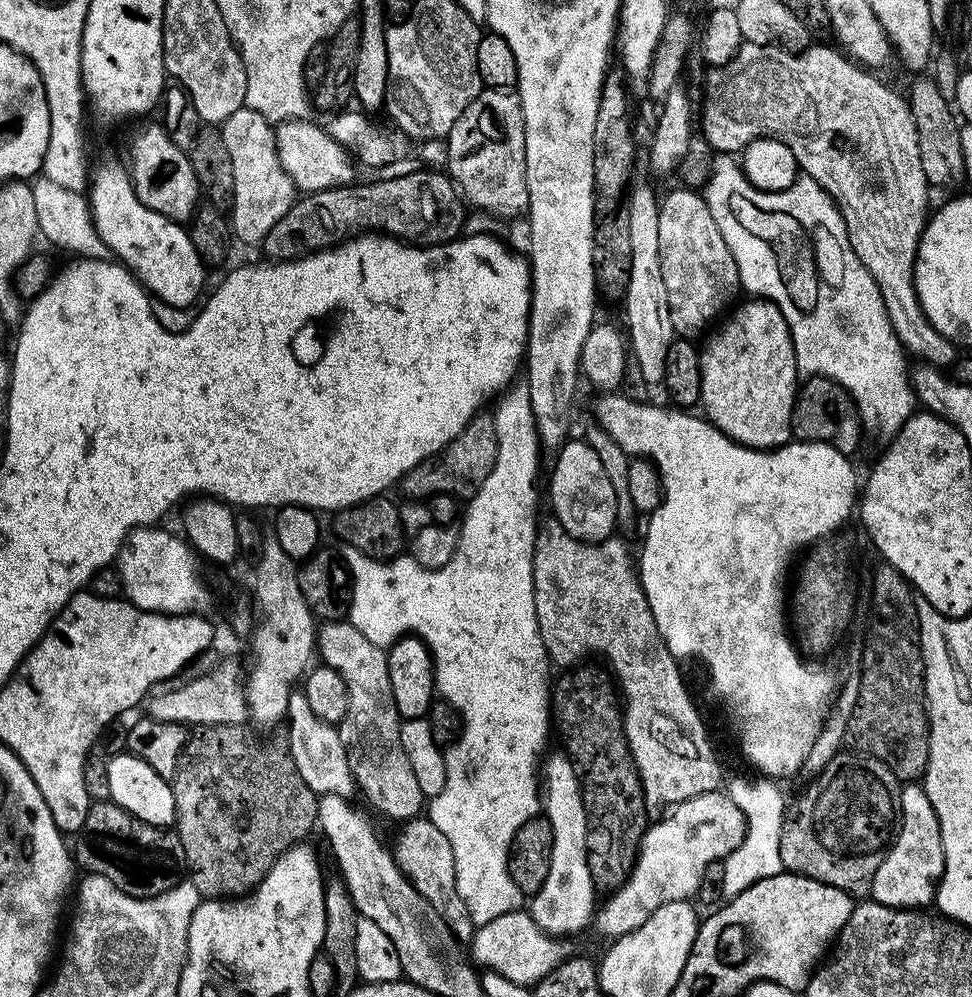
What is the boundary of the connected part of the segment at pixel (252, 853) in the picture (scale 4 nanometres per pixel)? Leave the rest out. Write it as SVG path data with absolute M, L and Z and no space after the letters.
M233 722L231 724L206 724L197 727L189 735L186 746L180 755L176 777L170 782L174 794L174 806L176 807L174 830L182 838L182 850L186 850L186 862L188 863L186 872L190 877L190 883L200 891L201 897L204 898L239 898L255 890L266 878L266 874L270 874L274 862L278 862L288 849L297 847L303 841L300 839L311 828L317 827L316 815L320 805L318 794L314 790L310 790L310 786L306 786L306 782L302 782L302 774L298 774L287 747L280 745L279 748L276 744L259 744L254 737L248 736L246 729L239 728L238 725L239 723Z

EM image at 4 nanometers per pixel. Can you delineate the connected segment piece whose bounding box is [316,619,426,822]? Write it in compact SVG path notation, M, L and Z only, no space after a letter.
M347 619L321 623L316 647L319 659L321 656L324 659L321 661L342 674L342 680L346 682L348 713L338 727L359 795L364 795L382 815L393 816L399 822L419 817L426 798L418 787L414 770L410 770L410 758L406 758L406 750L402 750L402 717L394 702L394 690L390 690L387 651L370 642L370 638Z

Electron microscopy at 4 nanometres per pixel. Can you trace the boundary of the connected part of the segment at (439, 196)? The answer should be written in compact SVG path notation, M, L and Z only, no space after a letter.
M421 170L414 174L406 174L402 178L373 180L373 184L356 182L351 186L339 186L301 195L289 212L264 236L262 249L264 248L265 254L268 255L265 257L276 262L298 260L301 256L331 248L341 240L347 240L349 236L363 233L365 230L375 230L377 233L394 236L398 240L417 246L449 244L463 233L466 204L456 185L453 184L452 177L443 171Z

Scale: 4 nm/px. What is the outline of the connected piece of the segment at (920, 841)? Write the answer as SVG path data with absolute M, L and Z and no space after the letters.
M908 782L900 789L900 832L892 848L886 854L878 874L874 874L871 899L877 904L885 904L901 910L920 910L933 903L936 886L944 873L942 854L942 834L938 830L938 814L930 806L930 798L923 786Z

